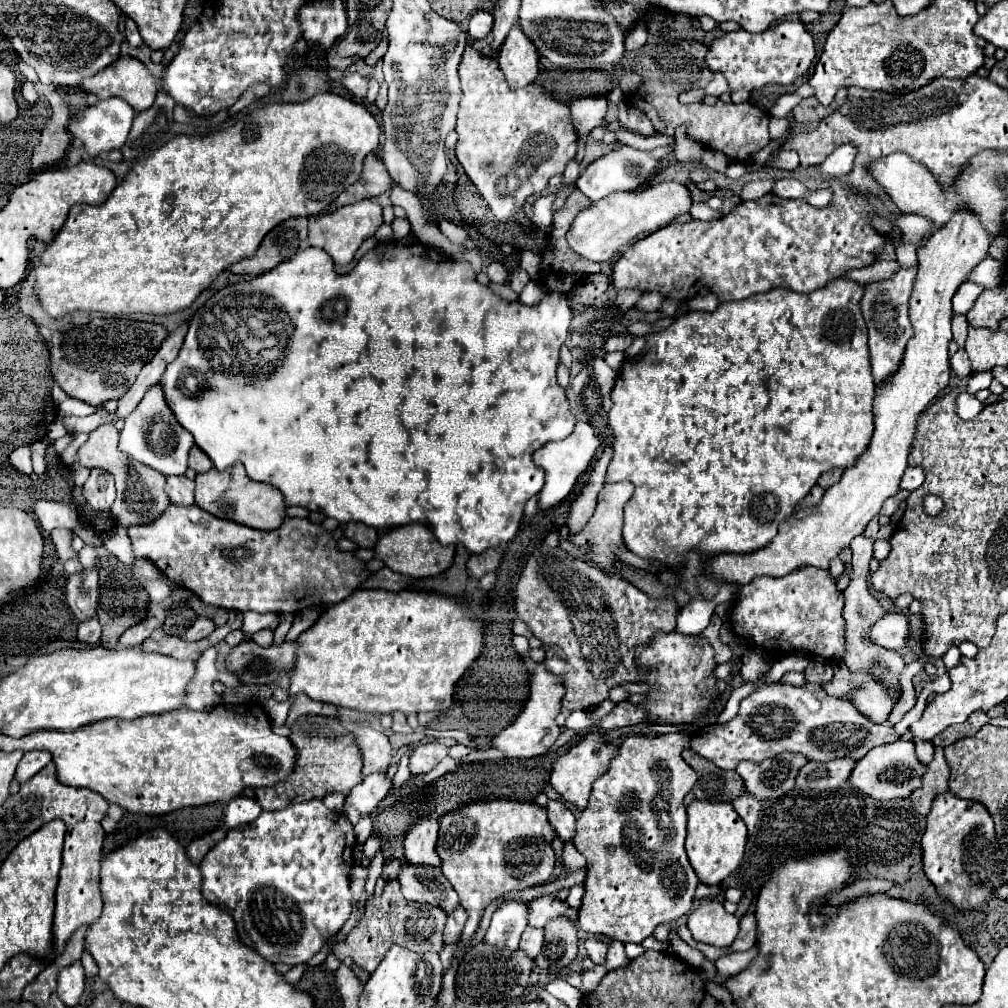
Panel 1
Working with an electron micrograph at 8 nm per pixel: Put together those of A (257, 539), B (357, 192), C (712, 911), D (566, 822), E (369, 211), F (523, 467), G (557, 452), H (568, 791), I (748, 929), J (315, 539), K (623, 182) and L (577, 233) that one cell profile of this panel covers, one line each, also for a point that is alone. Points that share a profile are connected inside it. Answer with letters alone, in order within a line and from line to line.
A J
B
C
D
E
F
G
H
I
K
L

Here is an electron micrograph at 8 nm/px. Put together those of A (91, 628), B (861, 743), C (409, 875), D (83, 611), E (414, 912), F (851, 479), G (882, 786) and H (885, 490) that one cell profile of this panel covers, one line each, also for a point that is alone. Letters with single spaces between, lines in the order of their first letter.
A
B
C
D
E
F H
G

